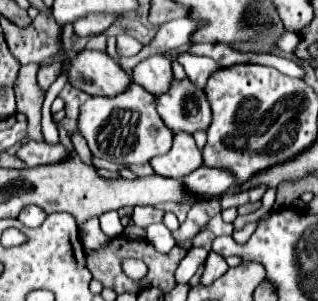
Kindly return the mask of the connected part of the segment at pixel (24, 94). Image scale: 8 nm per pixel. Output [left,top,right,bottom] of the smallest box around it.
[16,72,44,142]

